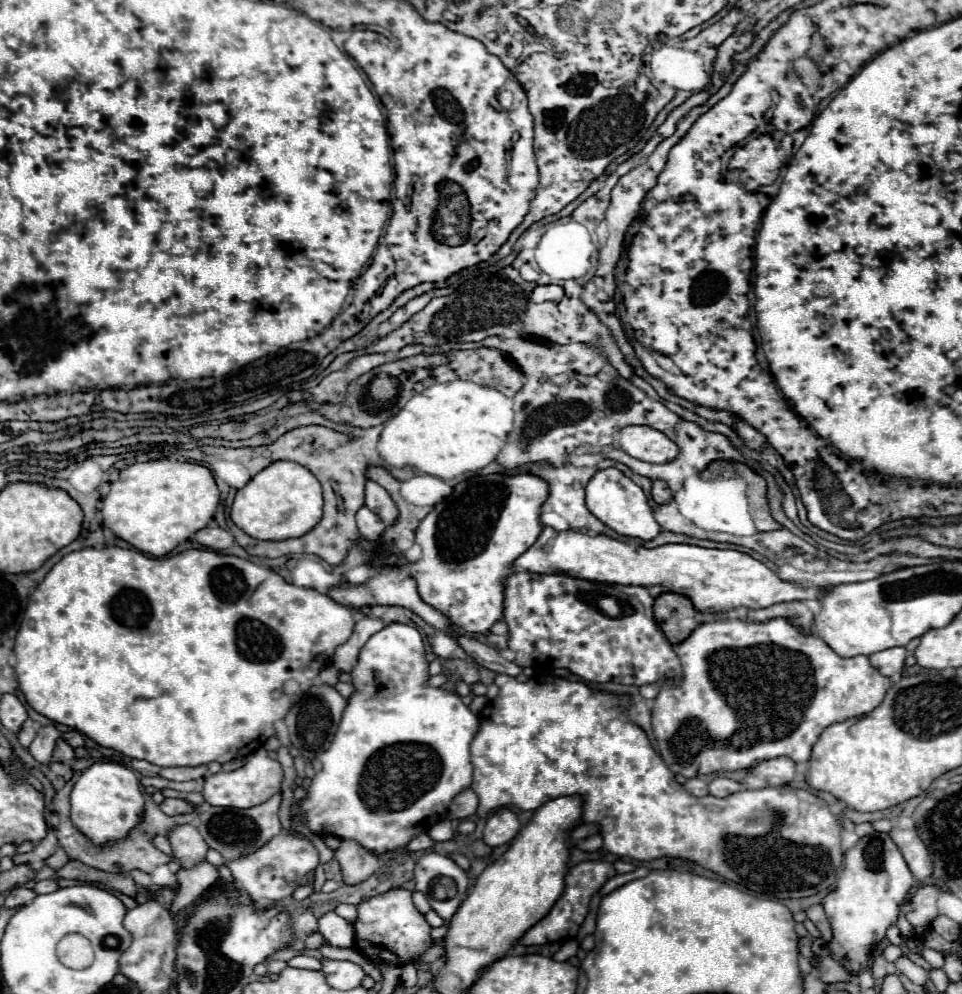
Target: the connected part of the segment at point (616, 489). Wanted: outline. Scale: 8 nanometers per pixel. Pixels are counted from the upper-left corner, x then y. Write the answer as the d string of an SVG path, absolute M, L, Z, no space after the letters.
M619 469L597 471L597 475L589 481L585 491L587 491L589 511L615 533L625 535L625 537L637 537L643 541L651 541L661 533L661 527L653 519L653 511L647 503L645 493L629 477L625 477Z

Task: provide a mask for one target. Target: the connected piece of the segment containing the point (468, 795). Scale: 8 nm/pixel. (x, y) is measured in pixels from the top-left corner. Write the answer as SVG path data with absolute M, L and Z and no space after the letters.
M465 789L461 795L457 795L457 799L453 799L451 807L449 807L449 819L467 819L471 815L475 815L479 807L479 799L471 789Z

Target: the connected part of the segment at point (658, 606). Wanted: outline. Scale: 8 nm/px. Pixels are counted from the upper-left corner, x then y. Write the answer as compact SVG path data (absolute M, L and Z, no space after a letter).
M661 593L655 599L653 615L671 645L679 645L681 641L685 641L697 627L691 601L677 593Z

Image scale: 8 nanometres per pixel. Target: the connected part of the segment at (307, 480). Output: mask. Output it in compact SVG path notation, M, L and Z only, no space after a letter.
M277 461L259 471L243 489L237 491L231 521L249 537L259 541L287 541L307 535L321 519L321 485L309 469L293 461Z

